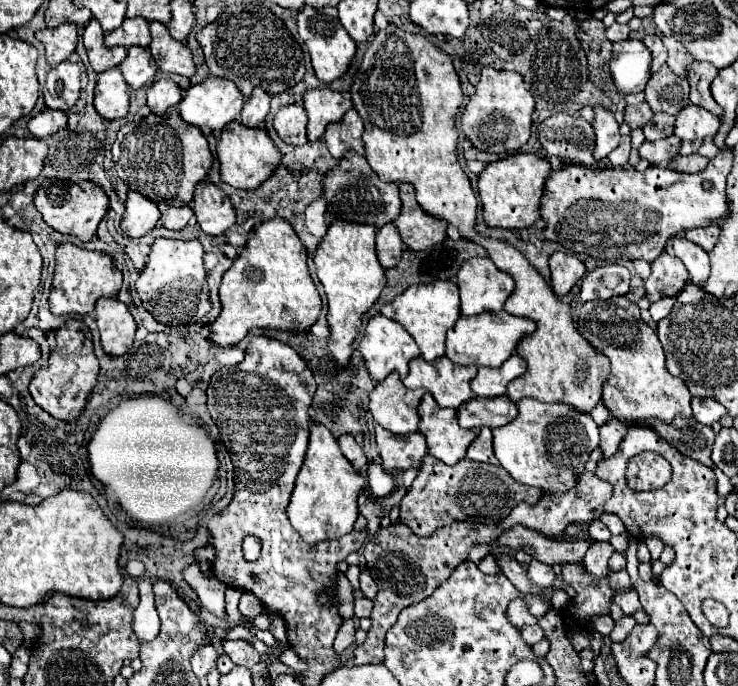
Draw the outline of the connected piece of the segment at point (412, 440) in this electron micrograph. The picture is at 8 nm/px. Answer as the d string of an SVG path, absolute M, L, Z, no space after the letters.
M376 426L376 444L382 456L382 468L386 472L392 470L406 470L410 466L420 466L422 458L426 456L426 438L420 432L406 434L406 438L398 438L382 426Z

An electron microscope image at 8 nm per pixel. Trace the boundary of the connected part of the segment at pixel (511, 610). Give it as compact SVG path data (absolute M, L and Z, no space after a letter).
M516 598L510 606L508 606L508 612L506 612L508 620L514 624L514 626L524 626L524 624L536 624L538 618L530 614L528 606L524 604L524 600Z

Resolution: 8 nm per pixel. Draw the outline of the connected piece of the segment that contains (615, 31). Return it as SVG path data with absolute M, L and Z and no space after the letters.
M614 22L610 28L606 28L606 36L612 40L612 42L618 42L618 40L624 40L630 36L630 28L626 24L618 24Z

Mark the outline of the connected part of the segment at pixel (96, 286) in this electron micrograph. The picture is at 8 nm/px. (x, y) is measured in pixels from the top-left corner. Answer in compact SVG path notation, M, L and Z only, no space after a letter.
M60 244L56 250L56 272L50 292L50 312L62 314L90 314L94 304L102 296L116 296L122 286L122 272L114 266L114 260L96 250L86 250L76 244Z

